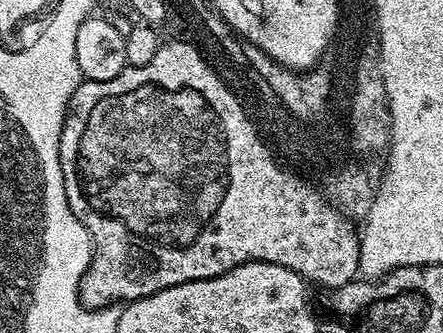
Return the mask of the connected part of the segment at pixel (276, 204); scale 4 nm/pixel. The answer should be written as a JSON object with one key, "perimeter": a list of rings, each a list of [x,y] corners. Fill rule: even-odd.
{"perimeter":[[[190,42],[167,43],[160,46],[153,61],[140,67],[126,66],[123,72],[112,80],[96,83],[80,82],[78,89],[67,103],[65,121],[61,129],[59,142],[59,160],[65,185],[65,197],[73,217],[85,225],[91,234],[93,254],[87,271],[79,282],[79,300],[85,307],[110,307],[118,304],[118,299],[130,301],[146,295],[169,289],[189,281],[201,281],[217,277],[242,263],[272,263],[281,265],[297,273],[304,281],[320,283],[323,289],[343,287],[359,275],[359,240],[360,236],[351,226],[352,220],[344,217],[324,198],[318,186],[310,187],[294,170],[286,171],[284,164],[273,154],[272,148],[263,144],[261,136],[255,132],[253,124],[247,120],[248,112],[237,101],[237,97],[219,79],[218,74],[207,70],[202,64],[203,55]]]}

